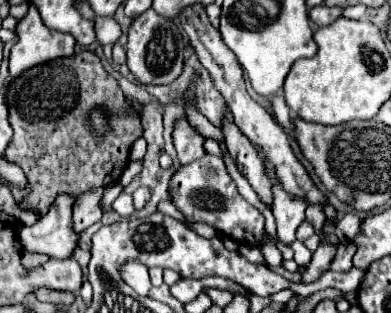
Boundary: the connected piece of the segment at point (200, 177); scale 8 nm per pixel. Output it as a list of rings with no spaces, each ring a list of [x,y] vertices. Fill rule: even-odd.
[[[206,154],[200,160],[182,166],[170,180],[170,196],[172,202],[184,212],[184,216],[192,222],[206,222],[224,236],[234,238],[240,244],[260,244],[264,234],[264,216],[250,206],[242,194],[238,194],[238,188],[234,180],[230,178],[222,158]],[[240,226],[240,236],[238,236]]]

